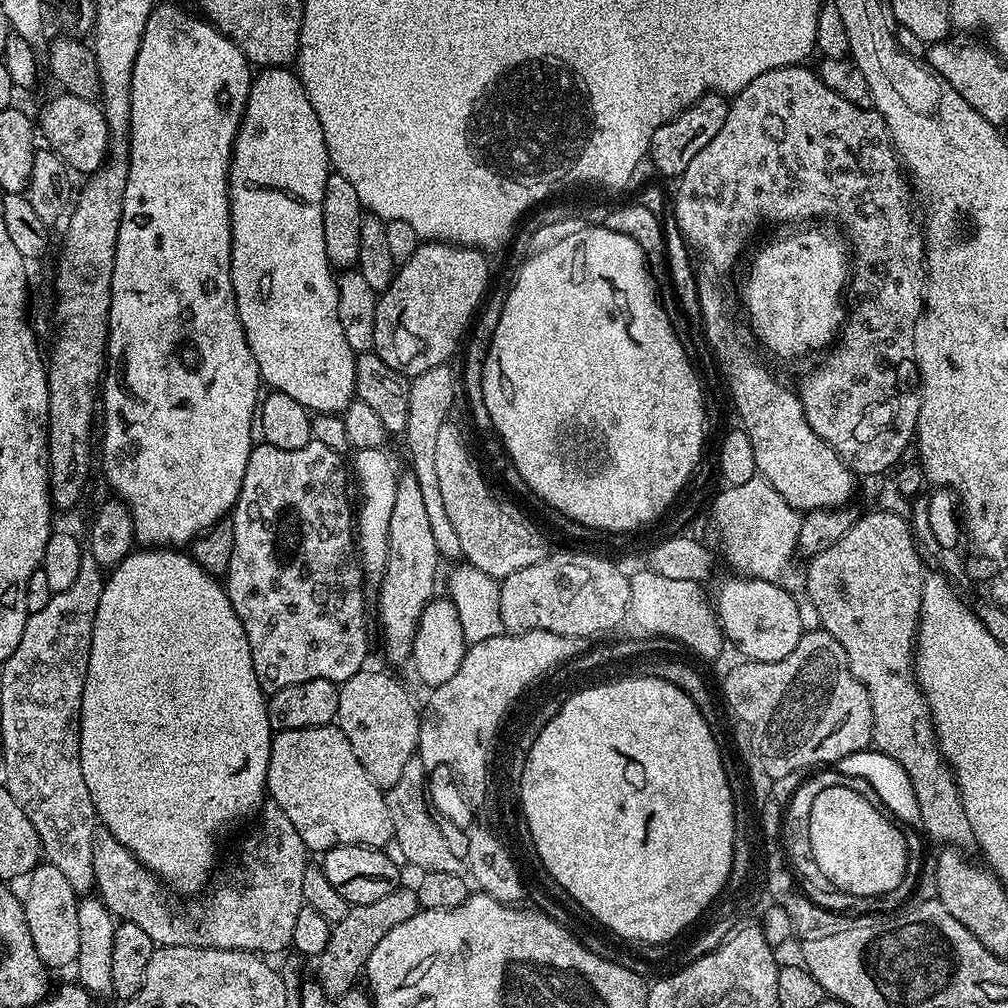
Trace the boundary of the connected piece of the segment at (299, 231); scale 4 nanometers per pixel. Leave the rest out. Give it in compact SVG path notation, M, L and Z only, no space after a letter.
M288 66L264 68L261 73L261 76L259 73L252 81L248 105L244 107L244 120L240 123L240 129L232 147L232 161L228 163L228 201L232 223L232 285L236 295L238 318L242 322L242 330L246 334L250 354L254 354L254 362L258 362L261 381L269 389L282 394L290 394L290 398L294 398L294 402L307 408L309 413L340 414L352 403L356 395L357 353L353 352L350 342L346 342L346 334L342 334L342 322L338 322L338 290L336 289L338 280L334 275L332 265L328 263L326 238L322 234L322 198L326 190L326 178L330 174L326 138L322 134L318 114L314 114L314 106L310 106L310 98L306 98L306 90L302 86L299 75Z

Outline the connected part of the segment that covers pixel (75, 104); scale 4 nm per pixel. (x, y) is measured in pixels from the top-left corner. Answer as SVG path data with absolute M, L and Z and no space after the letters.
M67 94L59 95L54 97L40 112L40 122L38 118L39 135L41 137L44 135L43 143L56 152L73 173L84 172L83 174L91 174L97 172L103 166L105 160L108 159L108 146L110 143L103 107L99 103L86 98L78 98Z

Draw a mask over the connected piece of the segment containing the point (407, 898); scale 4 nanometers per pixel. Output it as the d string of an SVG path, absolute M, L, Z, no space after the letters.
M407 886L395 888L393 892L386 894L386 898L378 898L378 902L351 905L346 918L332 925L330 942L326 942L326 950L322 950L322 954L315 961L315 975L325 996L335 998L357 987L356 979L359 976L361 979L374 946L378 946L378 942L382 942L382 938L386 938L386 934L390 934L394 926L402 926L406 918L414 918L418 911L421 911L421 907L416 893Z

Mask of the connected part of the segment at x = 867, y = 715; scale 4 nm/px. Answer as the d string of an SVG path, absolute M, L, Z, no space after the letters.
M804 632L798 646L794 646L794 650L790 650L790 654L778 662L745 659L740 663L744 664L731 665L727 669L731 675L728 696L735 704L736 713L752 724L755 744L763 753L764 764L767 764L768 772L771 772L775 781L790 774L790 770L812 770L817 766L835 765L838 760L867 749L872 744L870 698L862 682L854 678L846 650L842 650L842 642L838 642L838 638L829 632Z

